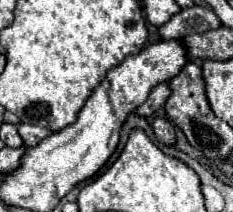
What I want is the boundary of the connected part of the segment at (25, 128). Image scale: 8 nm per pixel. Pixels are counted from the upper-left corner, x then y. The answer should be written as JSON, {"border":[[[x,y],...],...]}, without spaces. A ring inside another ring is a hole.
{"border":[[[20,123],[20,125],[18,125],[18,133],[20,133],[20,137],[24,139],[24,143],[26,143],[28,147],[34,147],[34,145],[38,145],[42,139],[46,139],[52,131],[50,131],[50,129],[44,129],[44,127],[40,127],[40,125]]]}

